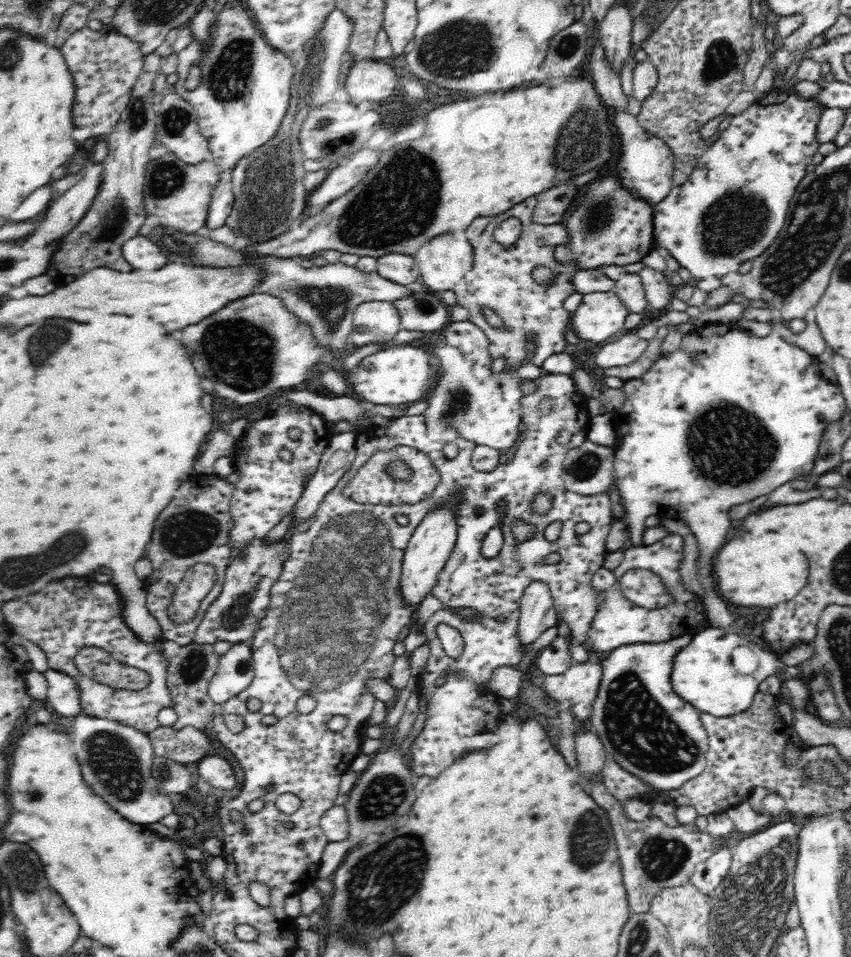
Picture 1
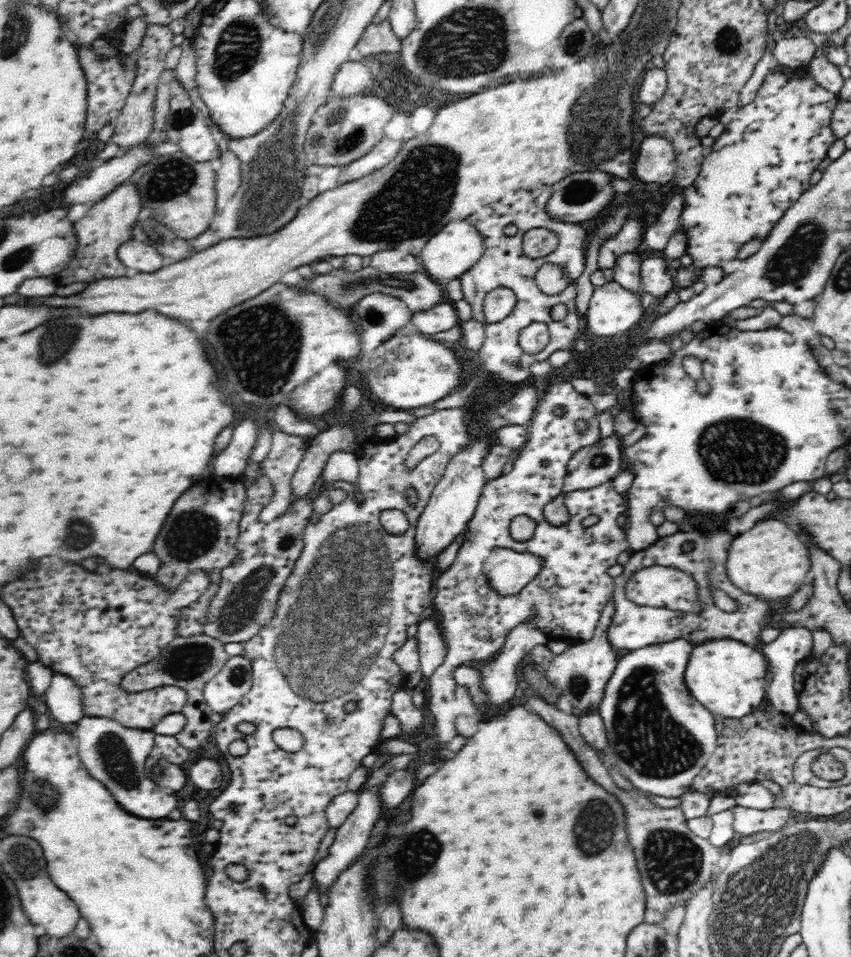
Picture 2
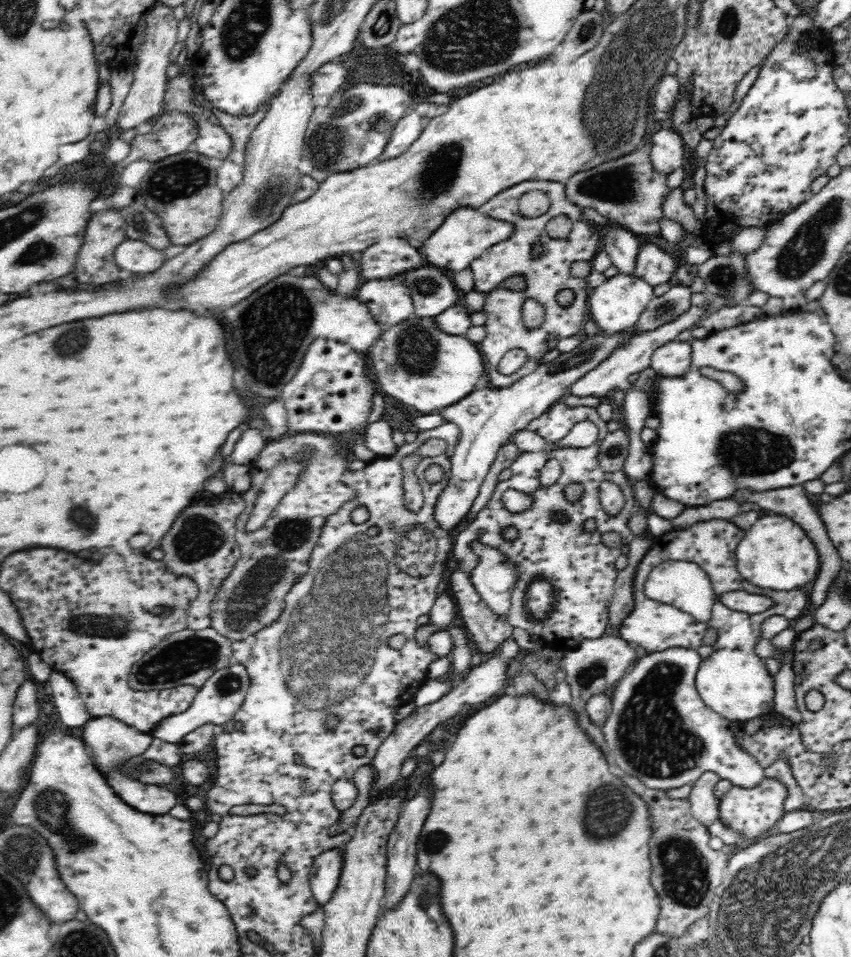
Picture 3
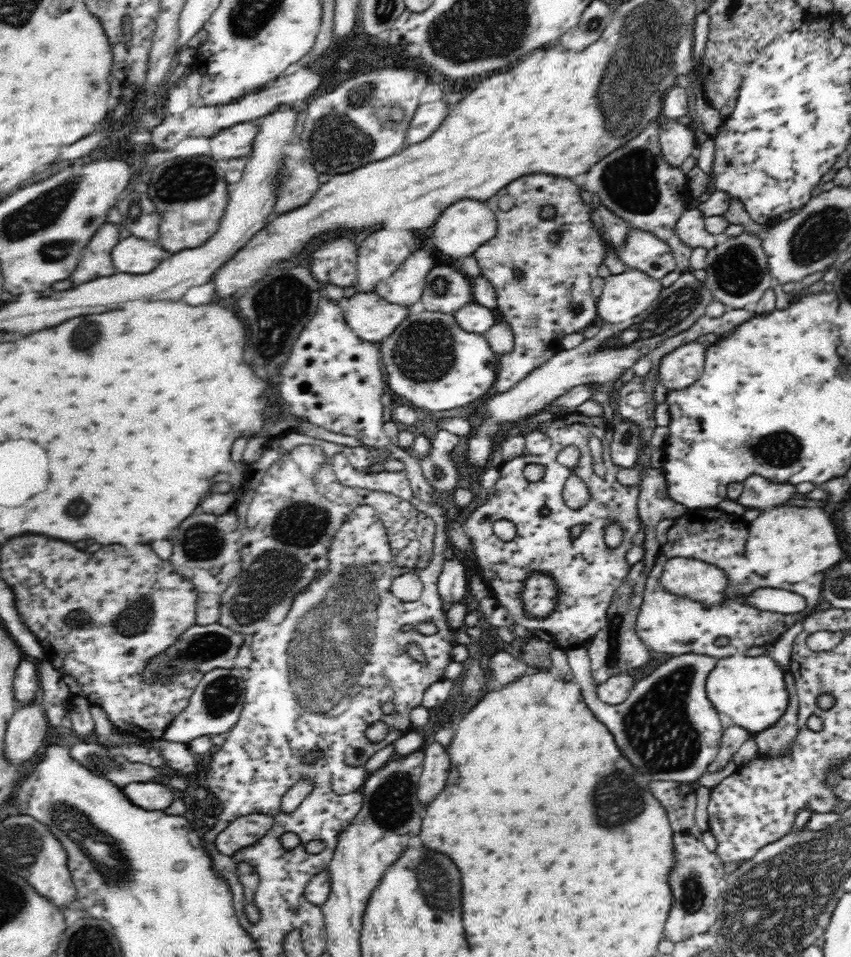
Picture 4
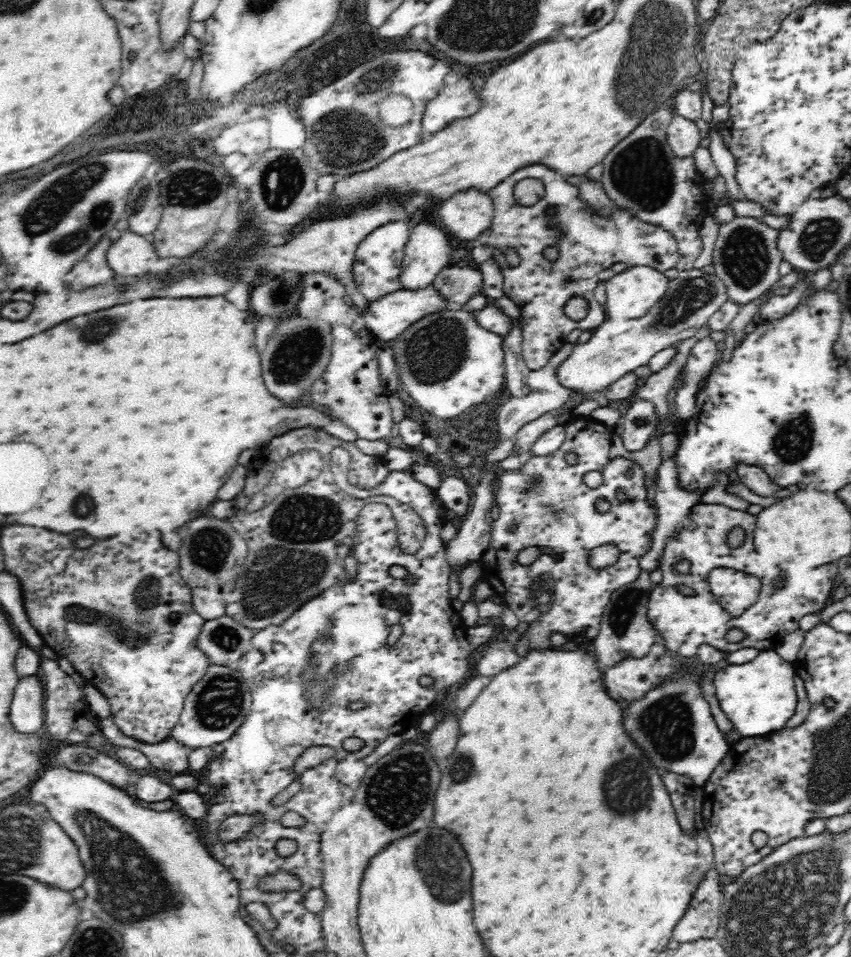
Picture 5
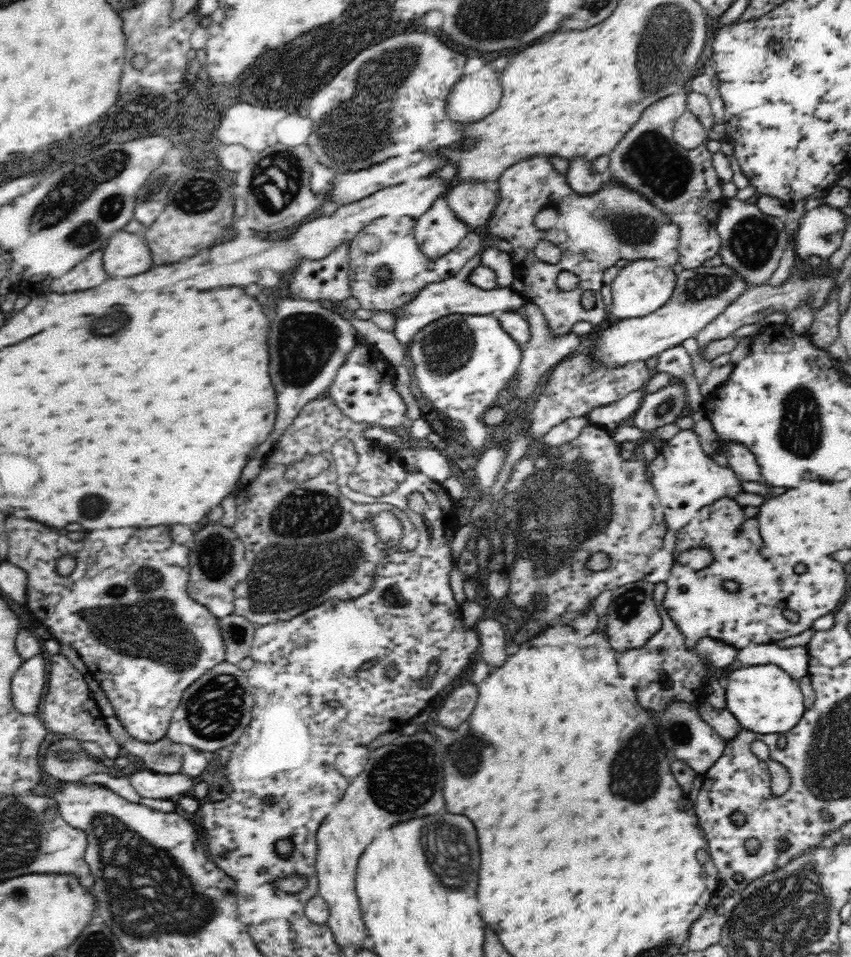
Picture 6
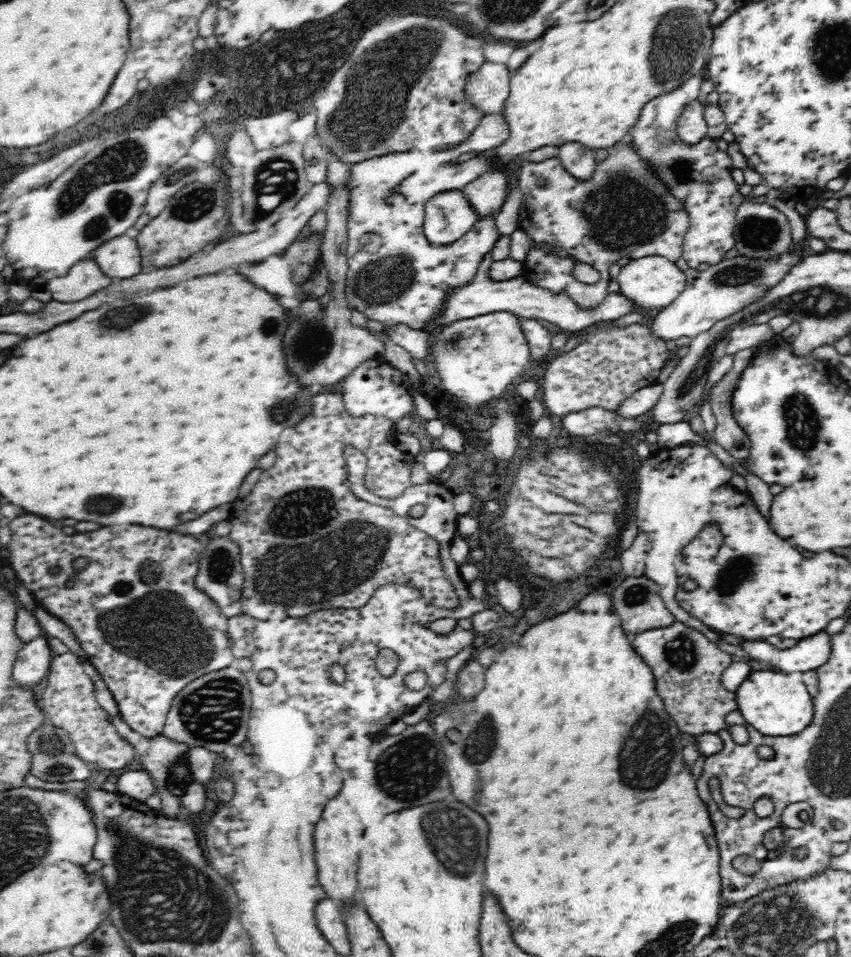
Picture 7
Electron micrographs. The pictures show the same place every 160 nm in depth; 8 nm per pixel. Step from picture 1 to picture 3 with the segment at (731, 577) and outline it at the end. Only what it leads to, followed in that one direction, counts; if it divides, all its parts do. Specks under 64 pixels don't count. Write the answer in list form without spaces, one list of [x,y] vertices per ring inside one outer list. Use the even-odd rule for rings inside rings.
[[[764,516],[760,518],[750,530],[746,530],[746,536],[738,544],[735,550],[736,567],[740,577],[756,587],[770,591],[791,591],[812,583],[818,572],[818,552],[810,538],[802,532],[800,526],[796,526],[790,518],[784,516]]]

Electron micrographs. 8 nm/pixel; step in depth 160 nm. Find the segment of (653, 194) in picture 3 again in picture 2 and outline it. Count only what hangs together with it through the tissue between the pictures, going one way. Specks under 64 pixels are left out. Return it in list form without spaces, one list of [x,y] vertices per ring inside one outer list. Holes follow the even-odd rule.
[[[577,172],[560,180],[553,185],[554,192],[544,206],[544,211],[548,213],[550,219],[562,221],[562,223],[588,223],[601,214],[609,205],[614,205],[616,201],[616,192],[610,185],[610,178],[614,176],[610,173],[594,172]]]

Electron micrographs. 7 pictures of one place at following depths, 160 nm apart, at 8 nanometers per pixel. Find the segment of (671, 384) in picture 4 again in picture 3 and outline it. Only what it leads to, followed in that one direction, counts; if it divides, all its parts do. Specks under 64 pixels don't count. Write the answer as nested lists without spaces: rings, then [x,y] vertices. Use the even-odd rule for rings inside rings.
[[[669,341],[652,352],[650,367],[668,378],[682,376],[690,368],[690,354],[690,344],[685,341]]]

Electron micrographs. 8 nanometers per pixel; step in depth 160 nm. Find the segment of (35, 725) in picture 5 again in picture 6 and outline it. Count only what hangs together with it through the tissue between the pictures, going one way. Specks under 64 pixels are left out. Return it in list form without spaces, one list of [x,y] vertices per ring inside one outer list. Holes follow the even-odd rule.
[[[36,655],[25,660],[12,678],[14,708],[22,715],[36,715],[46,686],[46,660]]]

